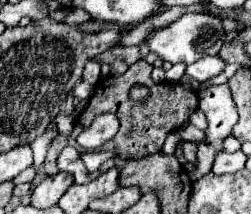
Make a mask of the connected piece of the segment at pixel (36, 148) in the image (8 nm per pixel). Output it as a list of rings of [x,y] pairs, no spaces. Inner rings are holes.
[[[53,121],[46,132],[31,143],[34,160],[33,165],[36,170],[44,163],[48,148],[58,134],[59,131],[56,122]]]

